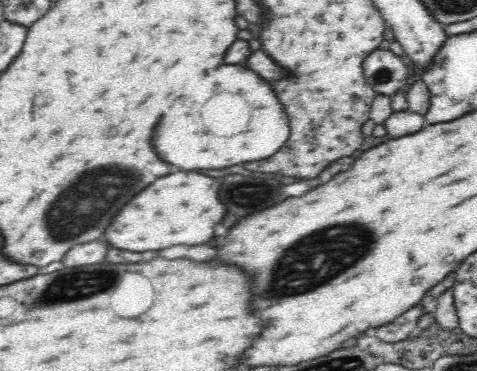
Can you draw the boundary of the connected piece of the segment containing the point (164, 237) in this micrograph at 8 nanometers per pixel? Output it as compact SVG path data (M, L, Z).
M176 172L156 180L118 214L114 228L106 232L108 242L132 252L208 244L216 238L214 228L228 216L228 208L220 200L220 188L222 180L198 172Z

